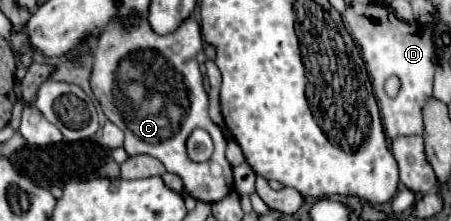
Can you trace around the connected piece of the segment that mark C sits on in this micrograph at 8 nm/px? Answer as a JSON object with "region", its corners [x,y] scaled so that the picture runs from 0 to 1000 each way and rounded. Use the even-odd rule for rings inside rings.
{"region":[[[421,77],[386,158],[346,158],[315,86],[293,140],[244,95],[208,222],[208,303],[200,385],[226,475],[231,520],[275,584],[275,674],[288,710],[333,701],[359,729],[368,774],[404,801],[412,864],[457,919],[497,900],[514,846],[514,756],[497,710],[501,629],[488,575],[461,520],[461,430],[448,385],[448,330],[435,240],[448,222],[443,113]],[[315,403],[315,448],[310,448]],[[426,584],[457,584],[475,638],[470,719],[426,738],[412,710],[412,620]]]}

